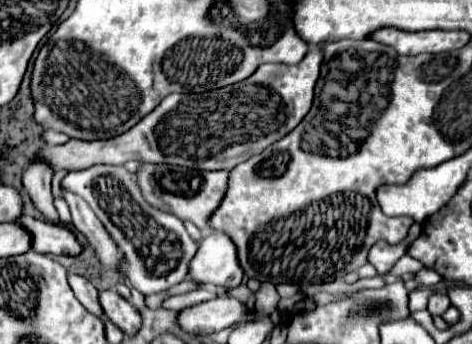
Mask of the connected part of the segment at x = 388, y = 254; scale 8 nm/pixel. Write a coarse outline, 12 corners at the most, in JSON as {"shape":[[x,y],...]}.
{"shape":[[412,225],[408,237],[398,245],[378,241],[368,253],[368,263],[378,275],[388,273],[420,235]]}

